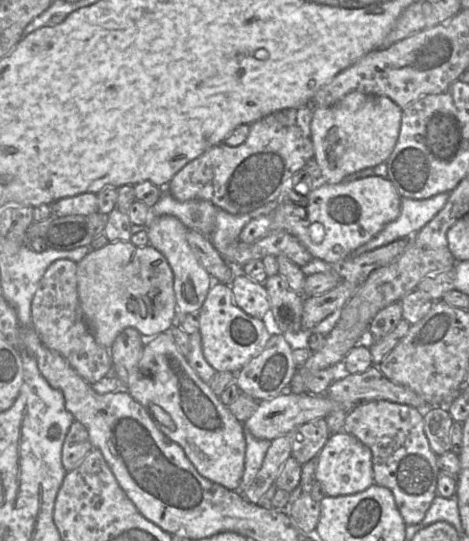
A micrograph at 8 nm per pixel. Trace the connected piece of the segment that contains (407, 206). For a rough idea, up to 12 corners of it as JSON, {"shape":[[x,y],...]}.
{"shape":[[450,192],[402,197],[399,216],[350,256],[412,237]]}

